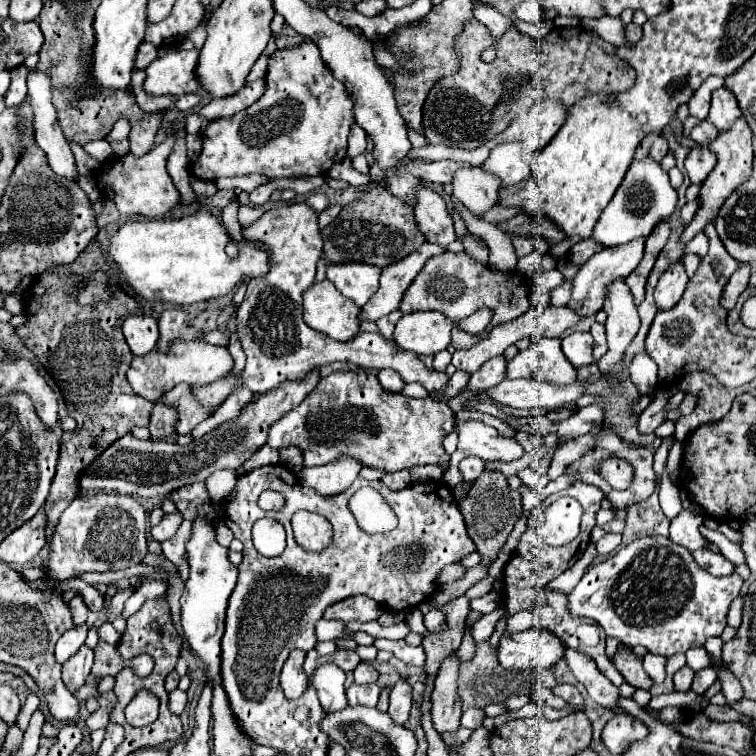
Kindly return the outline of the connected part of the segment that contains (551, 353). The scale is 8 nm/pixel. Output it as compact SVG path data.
M544 338L520 350L506 368L506 378L534 378L554 384L576 380L576 368L568 364L558 338Z

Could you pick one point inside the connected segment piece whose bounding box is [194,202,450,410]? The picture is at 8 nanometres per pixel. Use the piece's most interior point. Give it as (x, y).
(279, 346)

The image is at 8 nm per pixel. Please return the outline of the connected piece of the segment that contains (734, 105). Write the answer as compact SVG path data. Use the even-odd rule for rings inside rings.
M720 88L712 94L712 106L708 114L708 122L714 124L720 132L726 132L726 128L732 128L732 124L742 116L738 102L734 100L734 94L726 88Z

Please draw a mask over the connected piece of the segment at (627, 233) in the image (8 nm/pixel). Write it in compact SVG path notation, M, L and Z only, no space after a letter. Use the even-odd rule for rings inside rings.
M634 160L626 172L624 182L616 190L610 204L604 208L598 224L592 230L592 238L596 238L602 246L618 246L626 244L638 236L648 236L652 228L660 220L668 220L678 202L676 190L668 182L668 174L654 160Z

